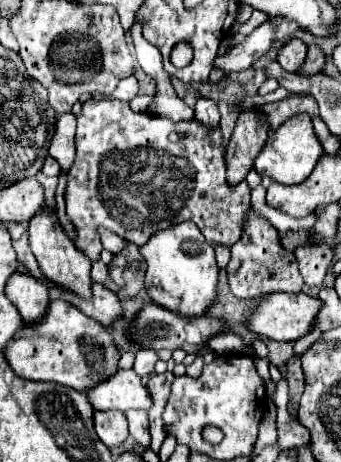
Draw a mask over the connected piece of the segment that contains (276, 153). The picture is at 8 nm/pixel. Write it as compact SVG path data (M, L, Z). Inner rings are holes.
M297 114L289 120L285 120L277 130L273 130L263 146L263 150L259 152L259 156L255 158L255 168L263 174L273 178L275 182L281 184L299 184L303 182L315 168L317 160L323 154L323 146L319 144L313 124L311 124L311 116L309 114Z

